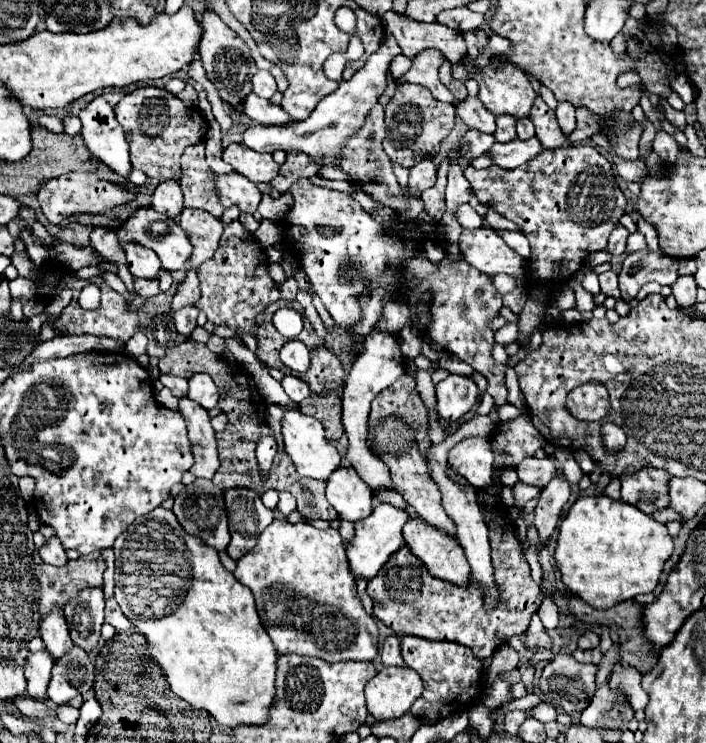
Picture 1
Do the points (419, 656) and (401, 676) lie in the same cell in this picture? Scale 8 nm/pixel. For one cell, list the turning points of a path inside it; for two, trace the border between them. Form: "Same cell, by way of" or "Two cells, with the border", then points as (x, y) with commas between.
Two cells, with the border (404, 664), (407, 664), (409, 667), (411, 667), (411, 669), (415, 669), (415, 671), (419, 673), (424, 685), (423, 694), (413, 703), (410, 712)

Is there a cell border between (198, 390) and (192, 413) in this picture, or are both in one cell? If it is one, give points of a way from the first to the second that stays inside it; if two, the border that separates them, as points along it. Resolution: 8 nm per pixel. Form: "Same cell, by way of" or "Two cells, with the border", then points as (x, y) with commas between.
Two cells, with the border (187, 394), (193, 401), (196, 401), (199, 405), (201, 405), (201, 407), (204, 407), (206, 410), (208, 410)

